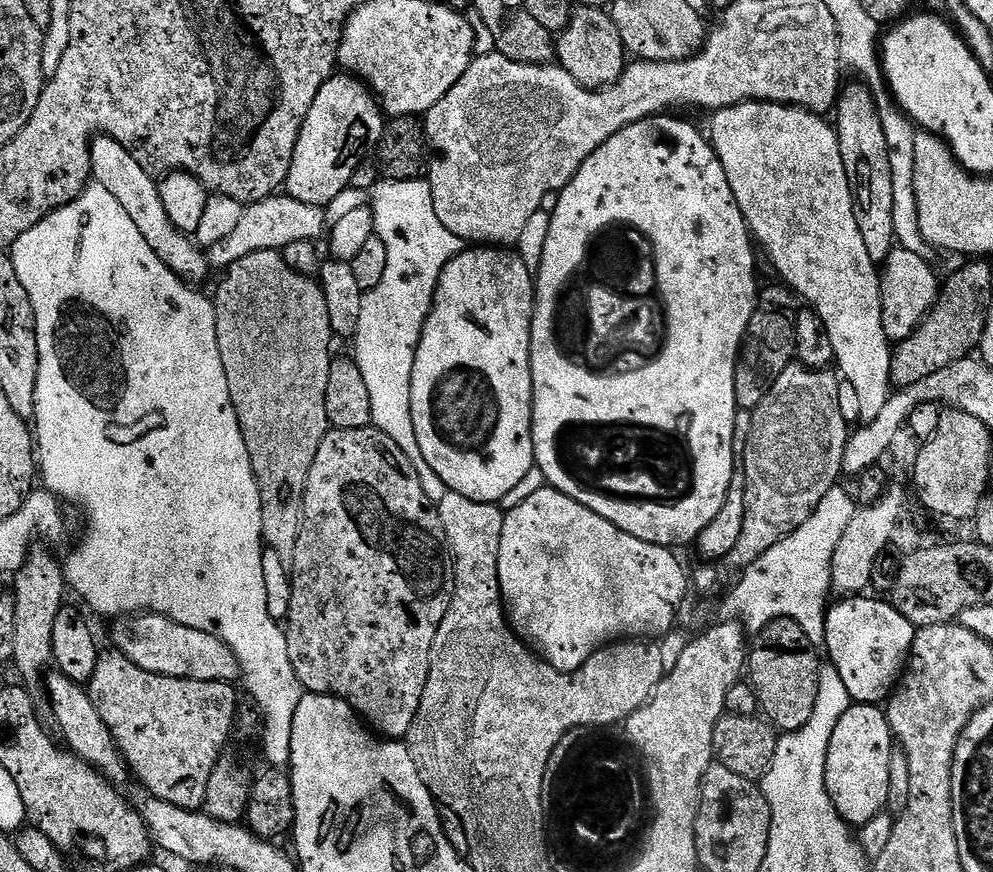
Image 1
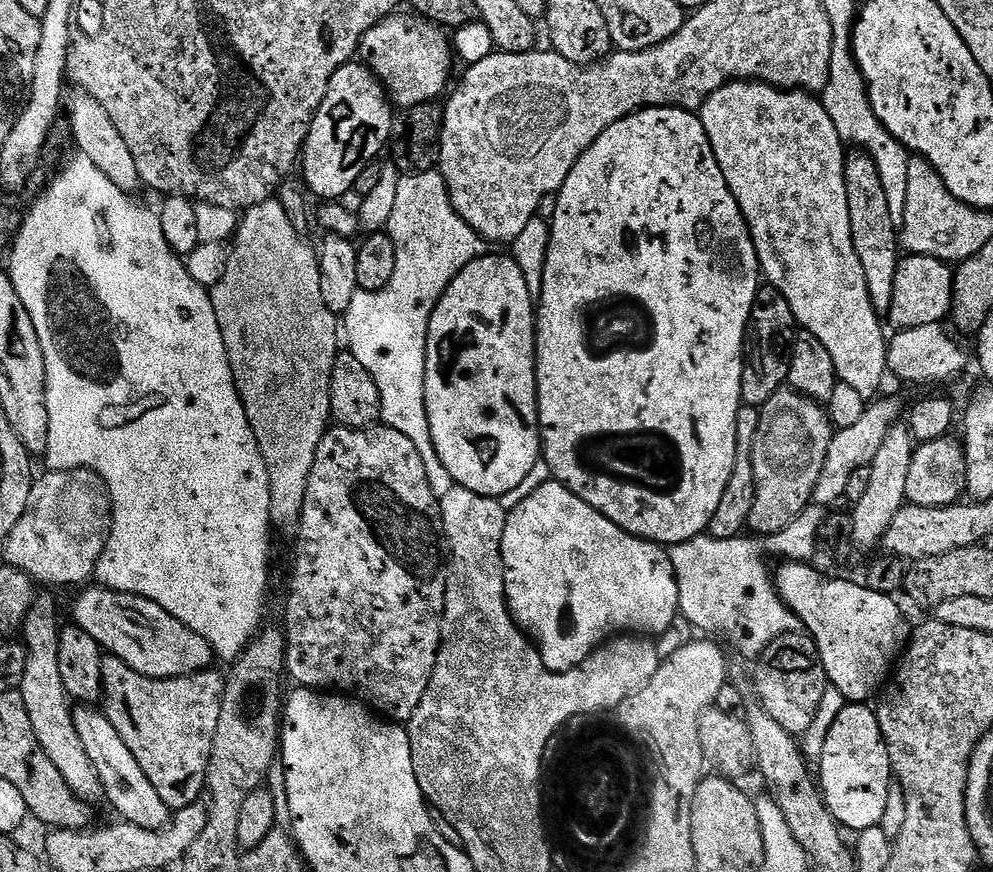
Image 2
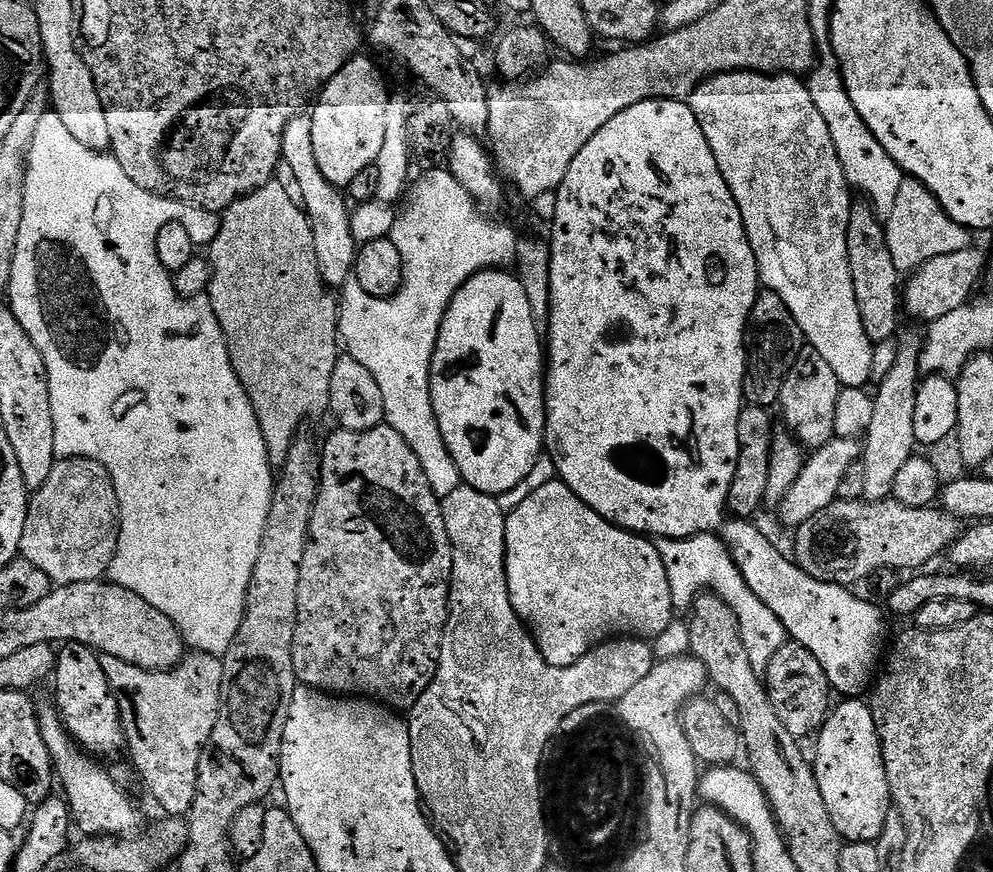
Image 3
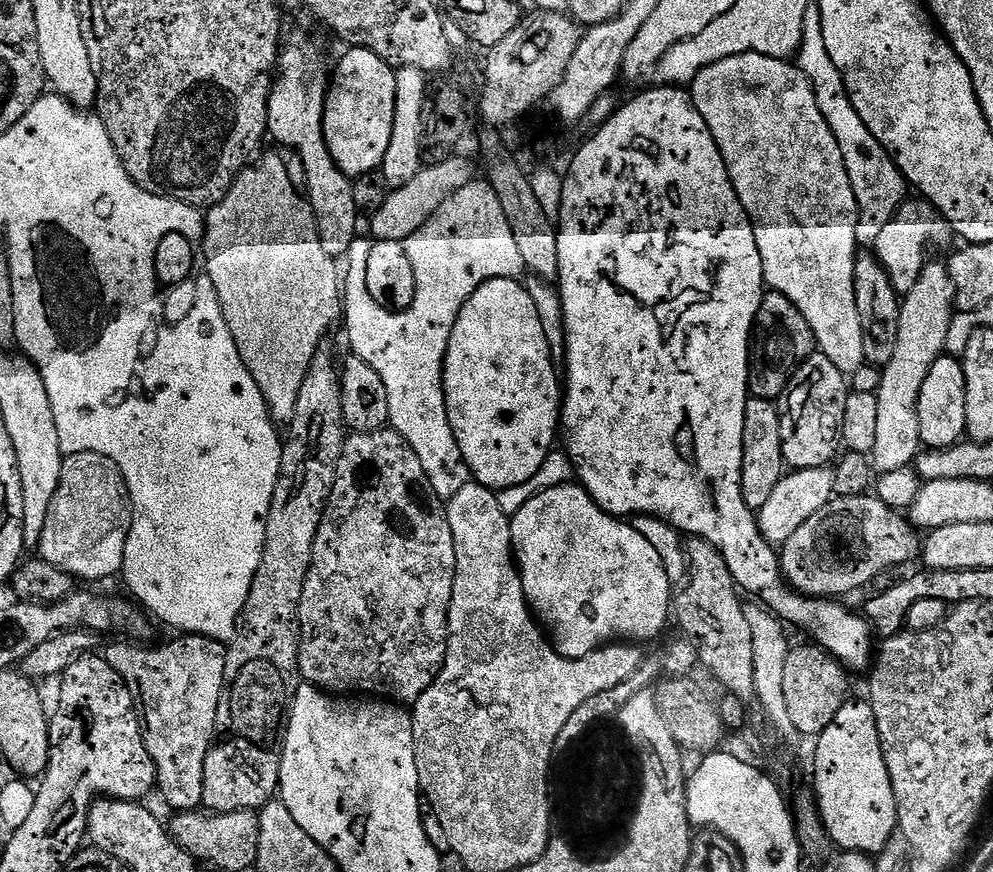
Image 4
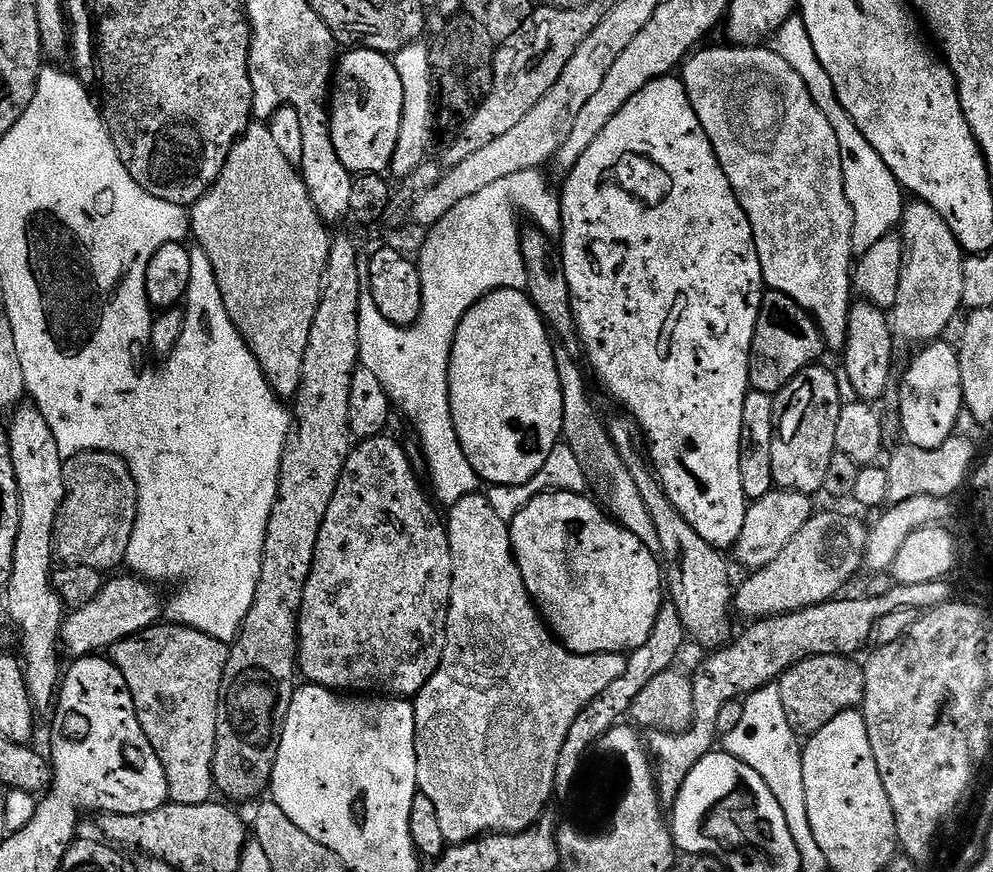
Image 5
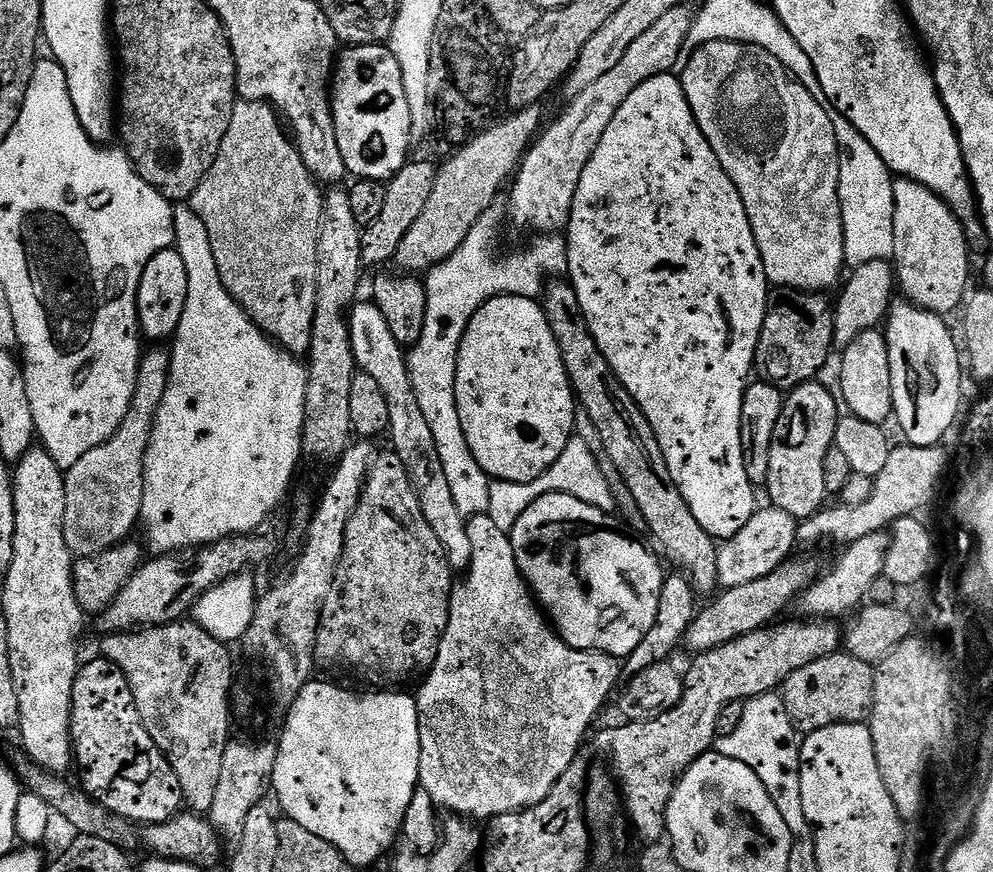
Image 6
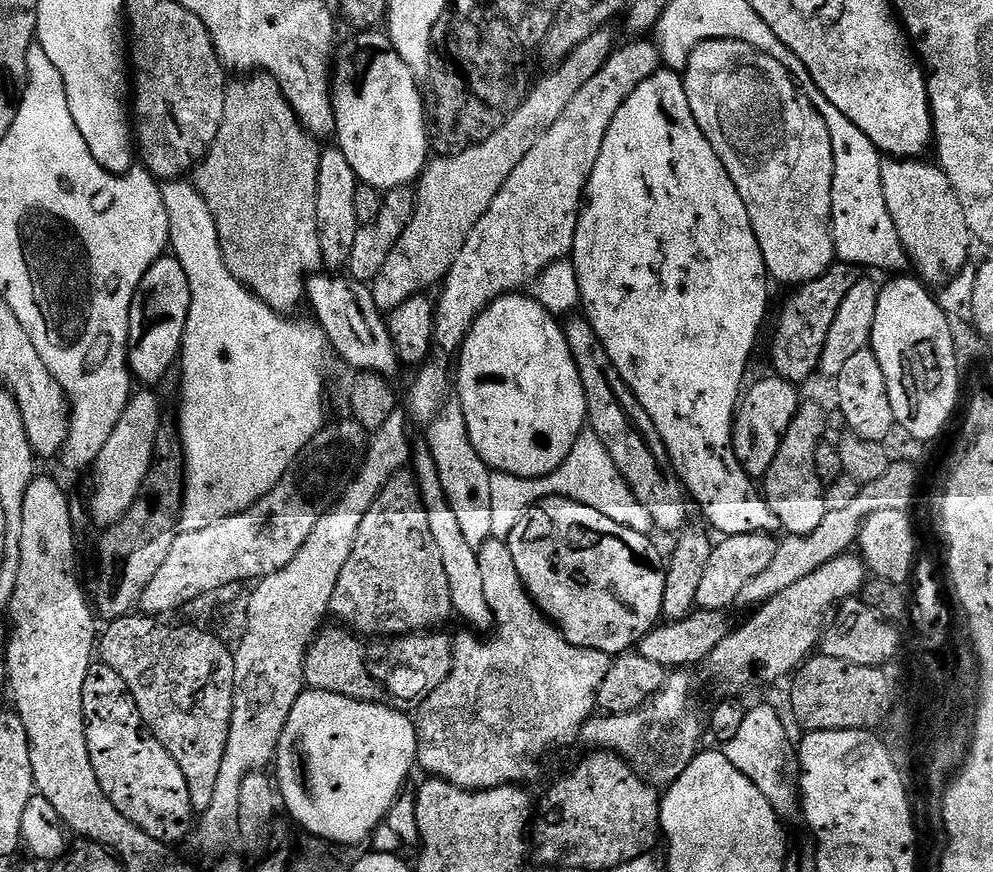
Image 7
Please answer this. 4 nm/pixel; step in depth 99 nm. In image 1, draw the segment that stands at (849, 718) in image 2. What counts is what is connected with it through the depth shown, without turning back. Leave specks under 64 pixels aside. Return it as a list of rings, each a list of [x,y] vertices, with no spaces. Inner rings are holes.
[[[853,703],[846,714],[838,718],[838,726],[834,726],[834,734],[828,743],[824,781],[845,824],[865,824],[887,809],[893,751],[894,737],[883,707]]]

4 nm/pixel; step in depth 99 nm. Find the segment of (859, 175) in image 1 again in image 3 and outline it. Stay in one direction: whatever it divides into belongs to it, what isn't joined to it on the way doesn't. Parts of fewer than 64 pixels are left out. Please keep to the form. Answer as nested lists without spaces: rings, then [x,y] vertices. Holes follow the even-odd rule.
[[[867,202],[853,203],[848,227],[848,261],[854,278],[854,298],[858,298],[858,314],[862,314],[862,330],[872,339],[873,345],[891,341],[897,335],[896,327],[902,317],[902,274],[894,266],[890,246],[886,246],[885,221],[877,216],[875,208]]]

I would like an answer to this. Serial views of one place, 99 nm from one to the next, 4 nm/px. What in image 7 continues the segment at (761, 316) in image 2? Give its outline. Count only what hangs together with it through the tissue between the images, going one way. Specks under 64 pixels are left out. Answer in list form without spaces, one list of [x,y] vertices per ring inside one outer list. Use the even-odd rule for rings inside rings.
[[[833,262],[818,278],[799,285],[784,300],[780,317],[776,320],[776,333],[772,336],[772,364],[775,375],[784,380],[803,382],[814,375],[820,367],[822,350],[826,346],[826,334],[834,326],[838,306],[858,279],[857,269],[843,262]]]

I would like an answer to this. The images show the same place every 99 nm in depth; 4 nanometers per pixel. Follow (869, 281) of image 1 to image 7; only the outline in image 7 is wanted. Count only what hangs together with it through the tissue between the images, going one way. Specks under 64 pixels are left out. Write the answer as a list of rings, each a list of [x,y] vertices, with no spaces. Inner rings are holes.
[[[702,41],[689,53],[682,79],[694,122],[698,122],[702,134],[706,134],[706,142],[714,146],[714,154],[718,154],[722,166],[726,166],[726,174],[730,174],[738,194],[742,194],[769,277],[792,284],[788,286],[799,286],[818,278],[837,259],[832,241],[834,150],[822,114],[818,114],[792,73],[746,42]]]

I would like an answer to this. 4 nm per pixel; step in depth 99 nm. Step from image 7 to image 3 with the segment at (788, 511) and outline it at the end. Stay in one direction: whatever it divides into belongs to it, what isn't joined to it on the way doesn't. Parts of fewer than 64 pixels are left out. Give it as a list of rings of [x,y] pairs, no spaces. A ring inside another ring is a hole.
[[[810,346],[804,347],[798,354],[790,374],[784,379],[778,408],[784,411],[784,420],[789,424],[785,425],[809,449],[815,450],[826,446],[836,436],[834,410],[837,407],[841,389],[838,374],[834,374],[834,369],[826,363],[826,358],[822,358],[822,354],[818,354],[818,350],[814,350]]]

